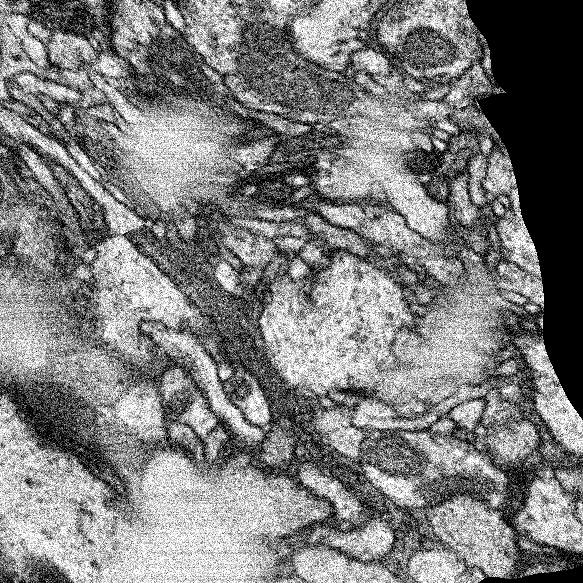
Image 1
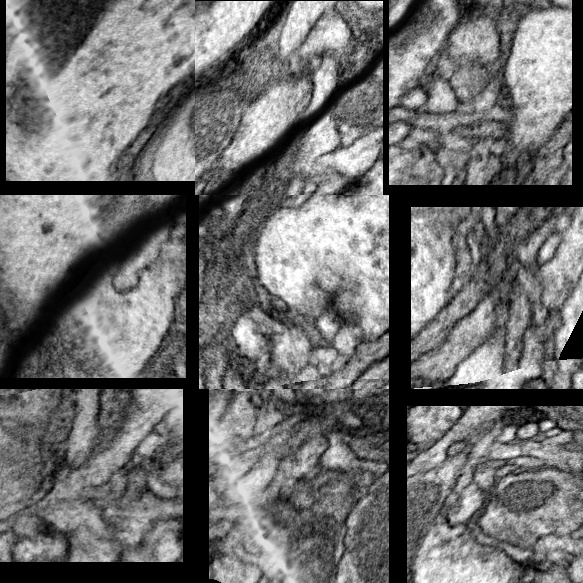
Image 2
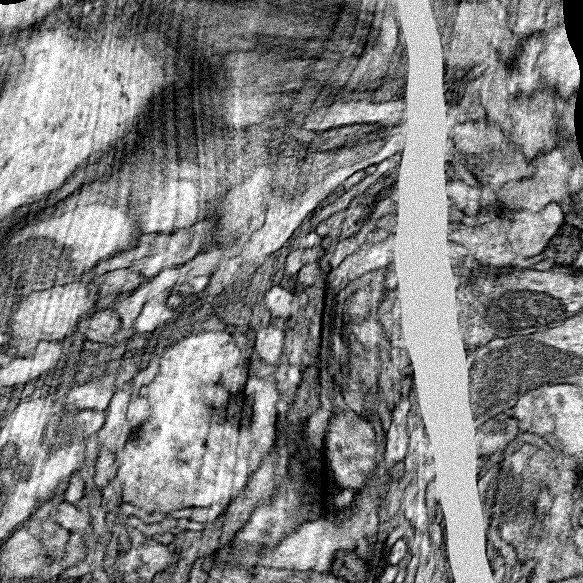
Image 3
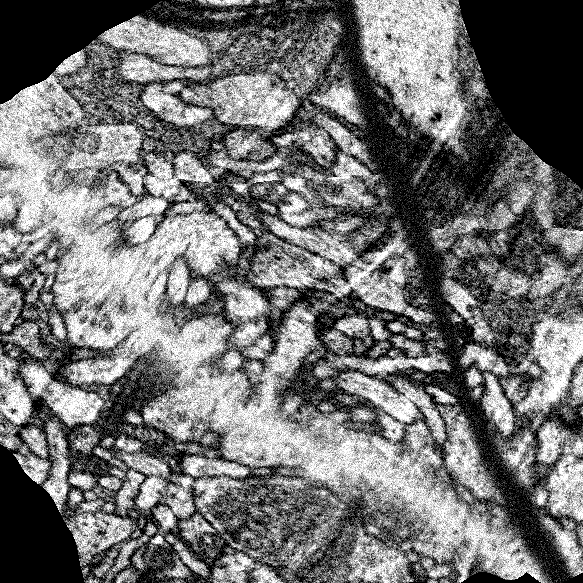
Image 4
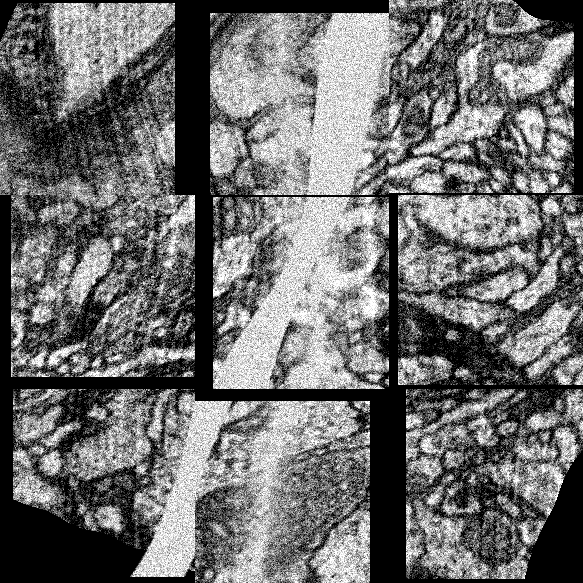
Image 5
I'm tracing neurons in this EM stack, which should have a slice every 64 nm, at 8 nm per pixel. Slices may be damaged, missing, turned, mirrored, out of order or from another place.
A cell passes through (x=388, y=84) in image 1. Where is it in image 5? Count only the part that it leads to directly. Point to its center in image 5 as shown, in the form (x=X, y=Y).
(x=452, y=459)

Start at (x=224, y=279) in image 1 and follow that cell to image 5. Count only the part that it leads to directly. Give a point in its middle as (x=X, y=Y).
(x=219, y=496)

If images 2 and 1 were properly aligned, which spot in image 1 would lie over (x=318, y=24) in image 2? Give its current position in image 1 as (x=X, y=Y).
(x=360, y=557)

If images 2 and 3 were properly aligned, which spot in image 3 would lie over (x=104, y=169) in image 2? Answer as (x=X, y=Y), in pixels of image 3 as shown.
(x=88, y=150)

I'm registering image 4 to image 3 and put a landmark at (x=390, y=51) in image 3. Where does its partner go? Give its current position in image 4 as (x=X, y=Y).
(x=528, y=297)

